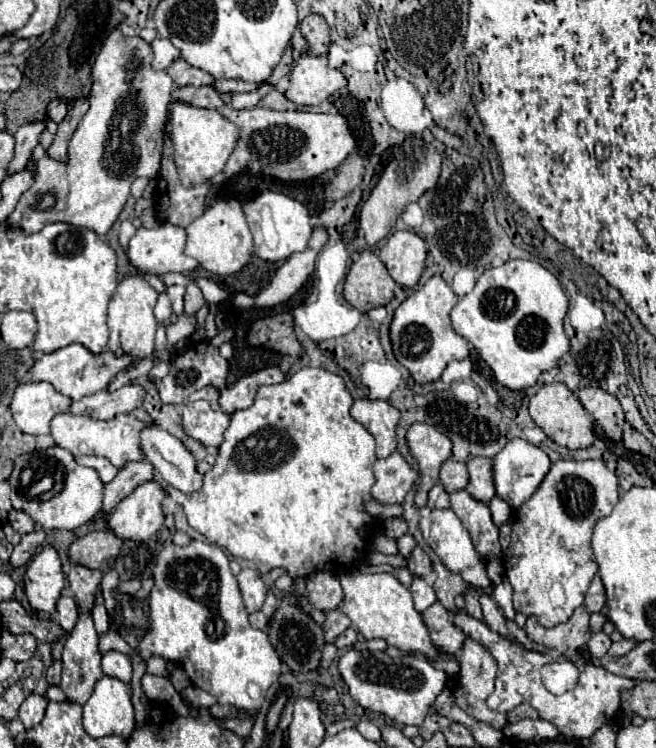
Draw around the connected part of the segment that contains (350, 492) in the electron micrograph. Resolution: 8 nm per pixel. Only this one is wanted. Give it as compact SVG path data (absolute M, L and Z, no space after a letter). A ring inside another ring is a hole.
M301 368L299 372L295 372L291 378L287 378L281 384L273 384L273 386L261 386L257 390L255 402L247 408L247 410L237 410L235 414L231 414L231 424L225 432L225 440L219 446L219 454L217 454L217 462L215 466L203 474L203 486L201 492L193 492L184 495L181 506L183 507L187 521L195 530L199 530L209 542L227 548L235 558L245 558L255 562L255 566L259 568L259 572L265 576L269 574L271 568L285 568L289 572L291 578L303 578L309 572L315 570L327 570L333 574L341 574L349 568L355 568L361 560L361 556L365 556L369 540L367 534L359 534L359 528L371 522L371 516L365 512L363 502L371 498L371 486L375 482L373 476L373 462L375 458L375 440L373 436L349 416L349 408L353 404L351 394L347 392L343 380L337 374L331 374L323 368Z

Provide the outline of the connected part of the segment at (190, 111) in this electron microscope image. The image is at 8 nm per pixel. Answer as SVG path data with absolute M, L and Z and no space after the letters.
M175 104L171 114L171 142L175 150L175 166L179 172L179 180L185 188L203 184L219 174L229 158L229 154L237 146L237 126L223 118L217 110L193 108L187 104Z

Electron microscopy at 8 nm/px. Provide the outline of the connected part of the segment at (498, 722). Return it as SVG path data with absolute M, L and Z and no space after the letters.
M467 638L463 648L461 648L461 654L457 656L457 662L461 664L461 674L459 674L459 682L457 682L457 690L455 690L455 702L457 706L461 706L469 716L477 718L477 720L483 720L487 724L491 724L493 728L501 730L505 728L505 724L511 724L515 720L523 720L523 718L533 718L537 720L539 714L529 706L529 704L519 704L515 710L509 712L509 720L505 714L499 714L499 712L491 712L485 704L485 696L489 696L493 692L493 680L495 680L495 672L497 672L497 662L493 660L493 656L475 640Z

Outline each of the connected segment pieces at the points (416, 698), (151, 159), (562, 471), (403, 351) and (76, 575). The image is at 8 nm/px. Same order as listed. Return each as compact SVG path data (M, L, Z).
M347 650L339 658L339 672L349 688L351 698L373 712L385 714L393 722L421 726L427 716L431 704L443 690L447 682L447 674L441 668L433 668L425 658L417 656L401 656L391 658L385 652L371 650Z
M119 28L109 34L93 66L93 88L89 96L89 110L81 118L79 128L75 130L69 142L69 162L59 164L49 156L43 156L37 162L35 184L21 196L15 210L7 216L9 228L19 228L25 234L33 234L39 232L45 224L65 222L65 224L89 228L97 234L107 234L127 202L131 182L137 176L155 178L159 174L163 130L165 130L167 104L171 98L173 80L167 72L153 70L151 60L153 60L151 44L147 44L139 36L123 36Z
M559 460L551 466L549 474L541 482L539 490L517 510L513 518L511 542L507 558L503 562L505 578L513 588L513 606L525 616L535 616L545 628L553 628L573 614L577 606L583 606L585 592L597 574L597 562L591 552L591 534L597 520L611 514L619 500L617 476L601 460Z
M431 276L419 290L407 296L407 300L393 314L389 326L393 354L419 384L435 382L451 360L463 360L469 356L469 342L451 328L449 312L455 304L457 296L445 284L445 280L441 276Z
M73 566L69 572L69 588L75 602L81 602L81 610L89 612L95 604L95 594L99 590L103 574L99 570L89 570L85 566Z

